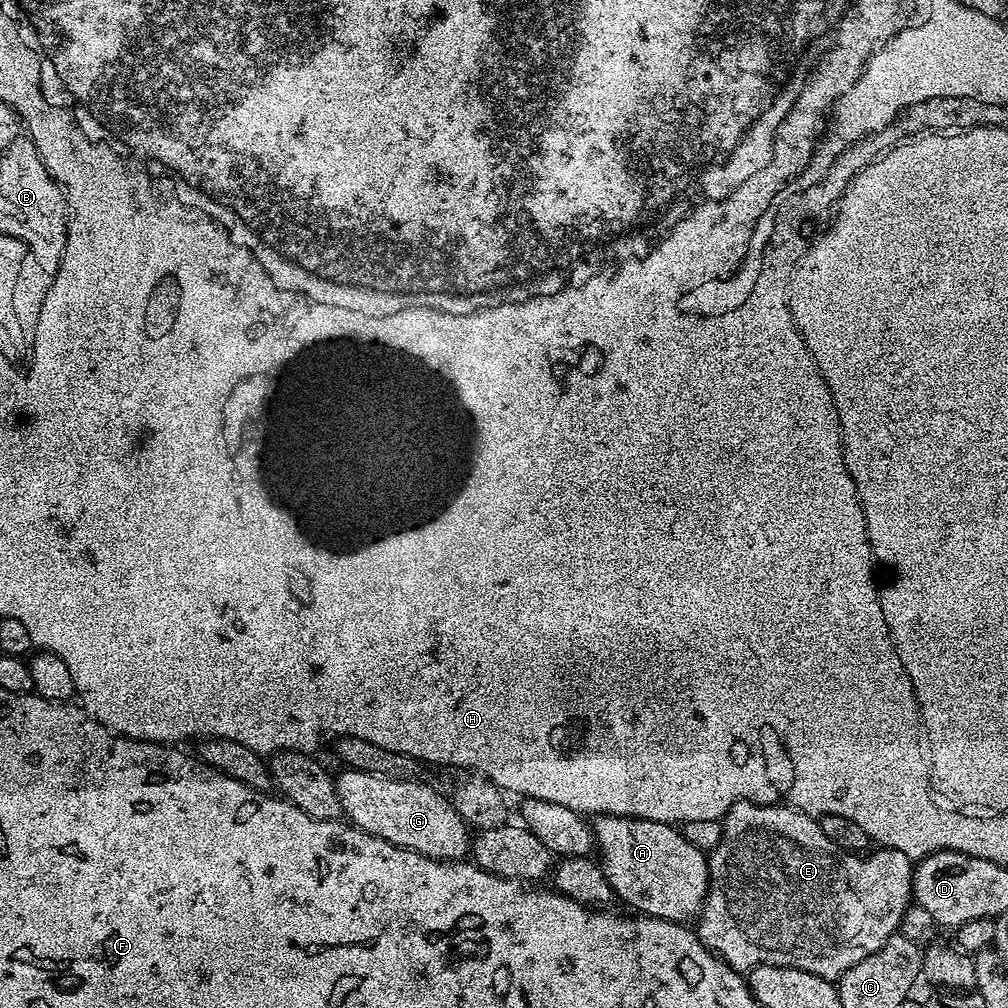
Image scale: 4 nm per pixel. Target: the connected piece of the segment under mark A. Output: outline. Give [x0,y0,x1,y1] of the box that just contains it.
[590,814,708,922]

